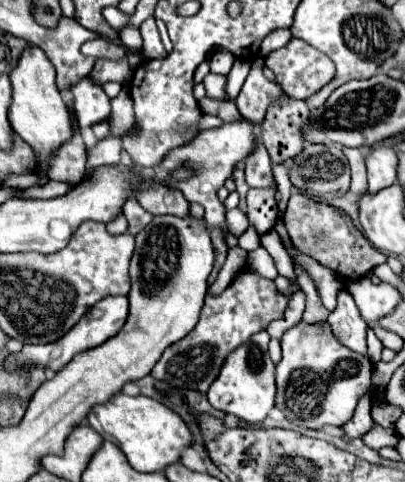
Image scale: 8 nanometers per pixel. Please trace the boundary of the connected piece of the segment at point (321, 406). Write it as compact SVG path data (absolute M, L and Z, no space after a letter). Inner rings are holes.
M299 322L297 326L289 328L281 338L283 348L283 360L277 364L275 370L275 382L277 382L277 396L275 406L287 416L289 422L293 422L299 428L311 428L317 430L321 426L343 426L353 418L355 406L359 396L363 396L369 390L371 384L371 370L373 364L369 358L345 348L333 334L327 322Z

